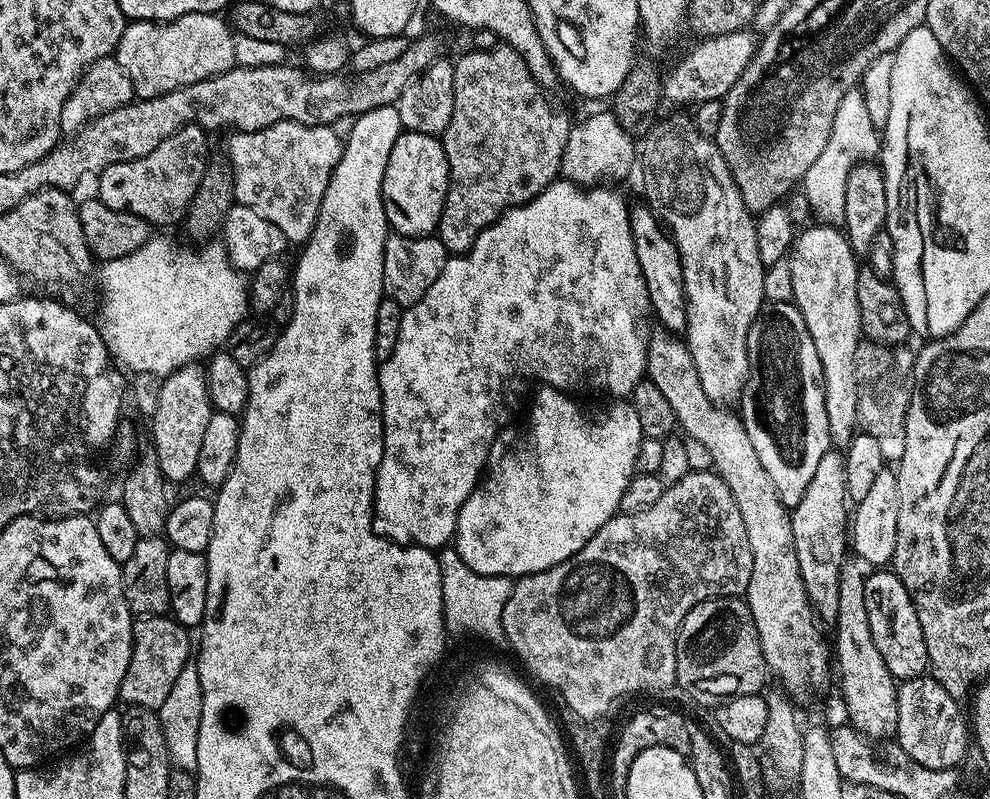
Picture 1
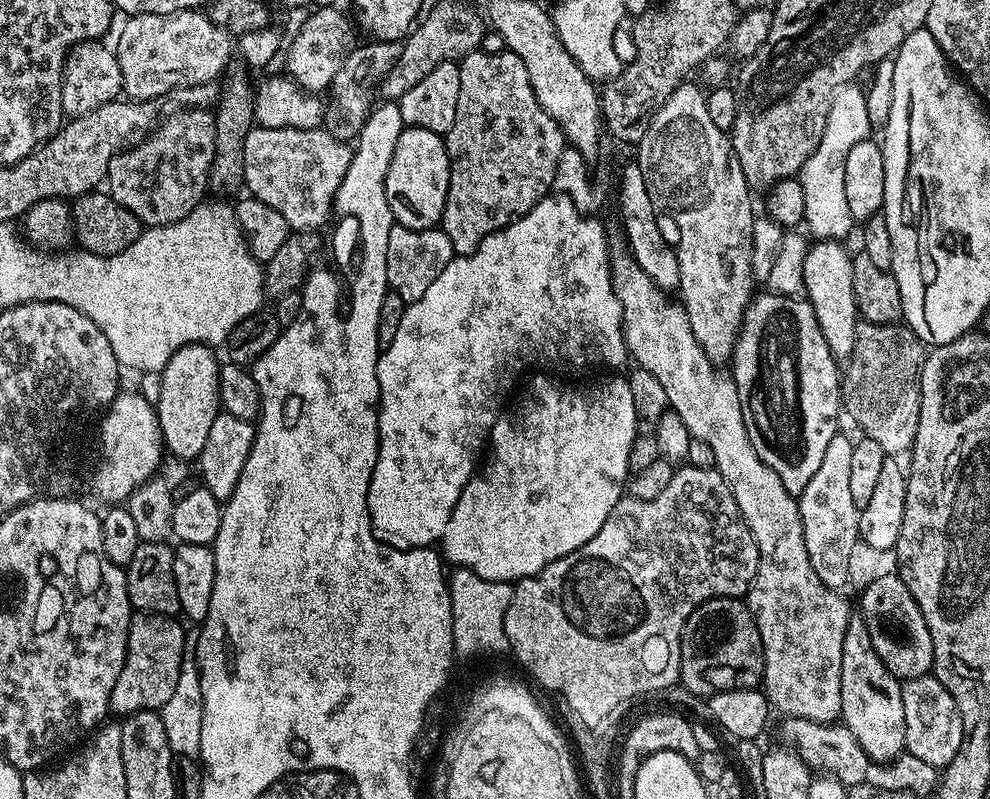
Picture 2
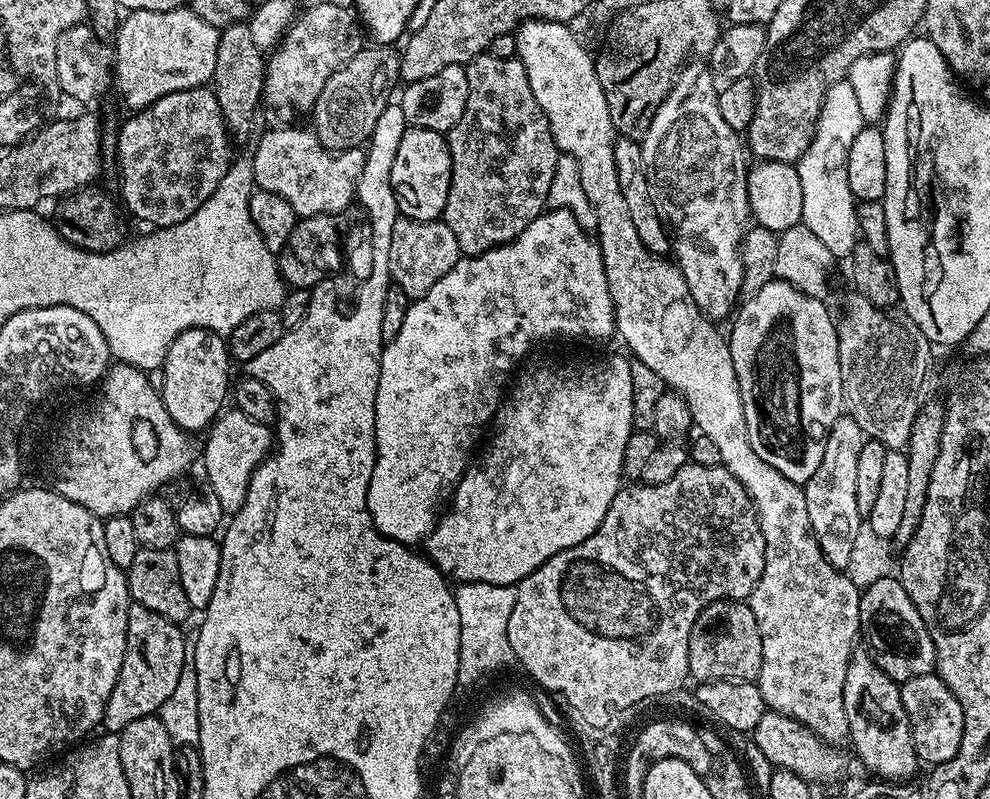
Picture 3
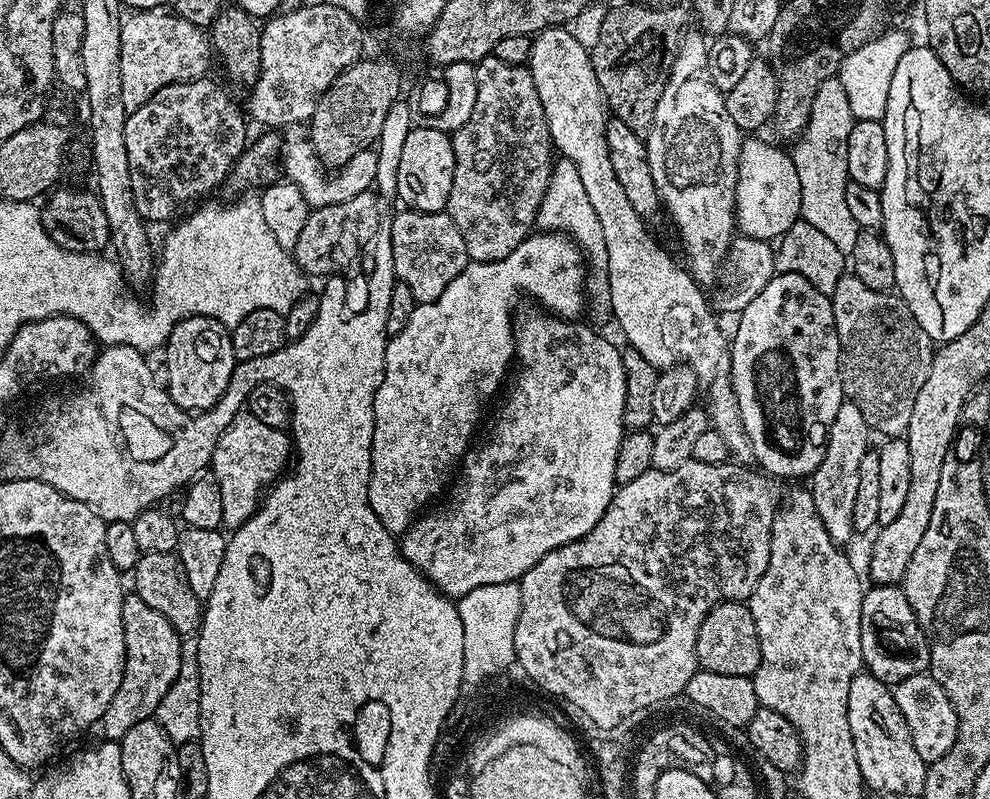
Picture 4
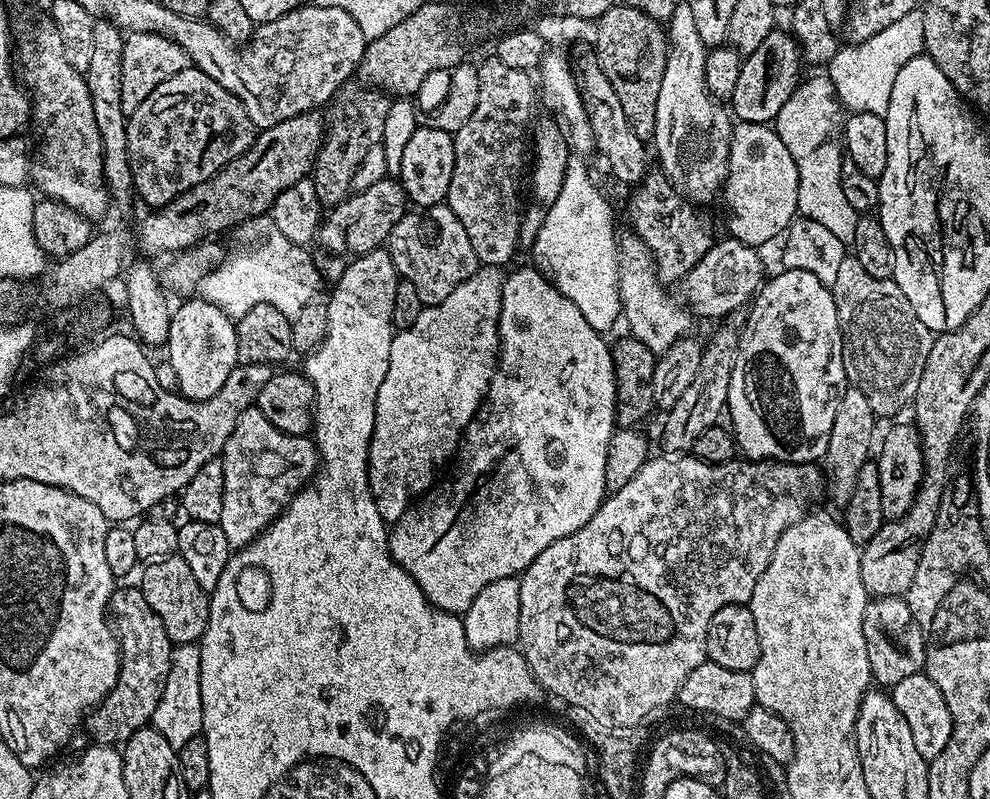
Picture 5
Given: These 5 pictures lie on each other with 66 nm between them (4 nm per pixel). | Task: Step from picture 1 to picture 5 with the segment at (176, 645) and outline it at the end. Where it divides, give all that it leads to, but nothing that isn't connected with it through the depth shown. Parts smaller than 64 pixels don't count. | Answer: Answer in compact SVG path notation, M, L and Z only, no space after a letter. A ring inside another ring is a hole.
M117 587L112 593L110 616L114 621L116 639L120 641L120 673L116 688L110 690L99 708L93 708L92 736L97 745L120 746L139 728L151 721L155 707L170 672L172 639L162 626L162 618L150 610L150 602L140 593L139 587Z

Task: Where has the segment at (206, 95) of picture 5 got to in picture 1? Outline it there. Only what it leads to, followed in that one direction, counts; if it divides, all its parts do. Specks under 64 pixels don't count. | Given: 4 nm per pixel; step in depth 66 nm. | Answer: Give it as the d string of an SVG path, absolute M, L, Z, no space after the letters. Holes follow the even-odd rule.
M188 124L170 134L166 142L158 142L150 154L106 166L98 176L98 199L110 206L110 210L129 212L153 226L179 225L188 215L188 207L198 190L198 182L202 182L202 174L210 163L208 136L209 133L197 124Z

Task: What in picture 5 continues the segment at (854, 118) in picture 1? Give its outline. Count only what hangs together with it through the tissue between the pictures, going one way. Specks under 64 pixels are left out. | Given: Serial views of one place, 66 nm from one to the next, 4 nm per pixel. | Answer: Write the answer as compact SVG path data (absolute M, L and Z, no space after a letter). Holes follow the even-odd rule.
M826 74L805 77L795 92L790 94L786 106L778 110L774 129L781 136L786 149L794 158L798 170L797 213L805 220L813 220L826 226L837 238L850 242L858 226L860 216L846 202L842 194L841 162L844 148L839 138L844 121L844 108L838 101L834 84Z

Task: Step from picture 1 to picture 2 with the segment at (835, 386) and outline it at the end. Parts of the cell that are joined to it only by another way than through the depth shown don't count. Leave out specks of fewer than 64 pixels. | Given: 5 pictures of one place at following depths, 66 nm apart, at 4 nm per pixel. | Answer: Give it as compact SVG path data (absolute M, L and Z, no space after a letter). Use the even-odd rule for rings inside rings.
M816 240L809 247L804 263L806 299L818 318L818 326L822 330L822 338L826 338L826 346L830 346L833 356L840 362L851 357L858 323L852 256L843 248L844 246L835 240Z

